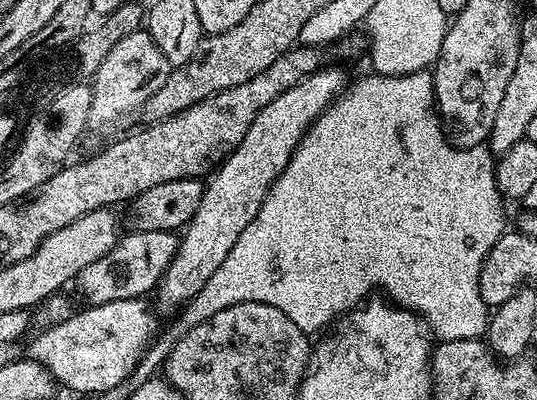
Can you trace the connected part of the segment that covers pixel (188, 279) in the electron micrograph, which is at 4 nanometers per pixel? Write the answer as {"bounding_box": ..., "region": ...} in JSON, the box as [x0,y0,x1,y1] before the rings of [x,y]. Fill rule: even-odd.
{"bounding_box":[154,67,345,306],"region":[[[321,67],[260,109],[260,114],[246,131],[242,143],[238,143],[238,147],[219,162],[220,170],[207,178],[198,211],[194,211],[184,226],[178,251],[154,290],[154,297],[164,306],[187,305],[198,295],[198,291],[202,291],[202,287],[206,287],[210,275],[214,275],[214,271],[226,263],[230,245],[238,243],[238,235],[242,235],[242,231],[250,227],[250,219],[258,215],[269,187],[286,167],[296,144],[304,138],[304,132],[324,114],[324,110],[345,88],[342,70]],[[232,197],[237,197],[237,206],[231,205]]]}

